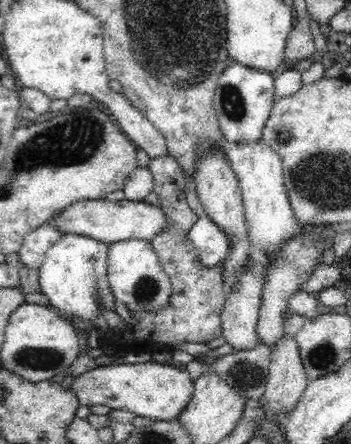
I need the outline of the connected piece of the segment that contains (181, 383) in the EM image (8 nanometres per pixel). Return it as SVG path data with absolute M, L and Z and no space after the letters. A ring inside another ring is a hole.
M145 362L137 364L120 363L98 366L76 376L71 391L79 405L106 405L110 409L131 411L138 417L156 421L172 421L183 412L194 393L191 375L174 364Z

